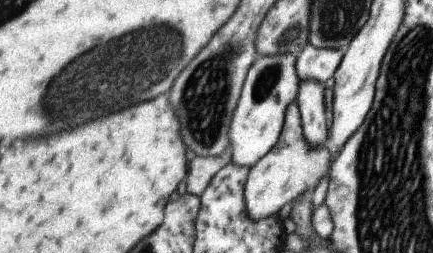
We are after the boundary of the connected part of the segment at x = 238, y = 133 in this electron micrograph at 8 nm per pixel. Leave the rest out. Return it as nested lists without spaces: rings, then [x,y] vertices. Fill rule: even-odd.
[[[289,53],[276,56],[261,55],[251,67],[231,123],[230,139],[234,150],[232,162],[236,165],[253,168],[279,142],[285,111],[296,99],[298,89],[295,61],[296,57]]]

